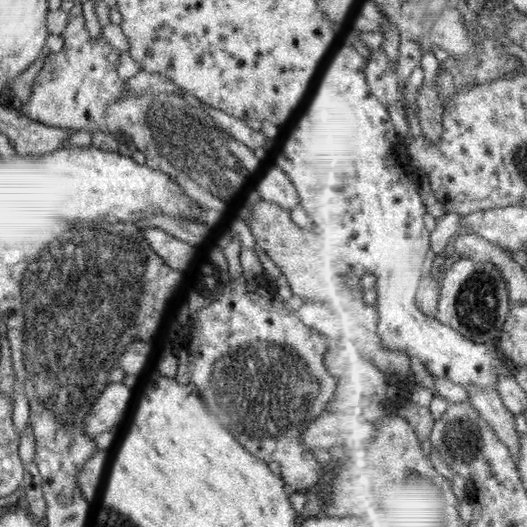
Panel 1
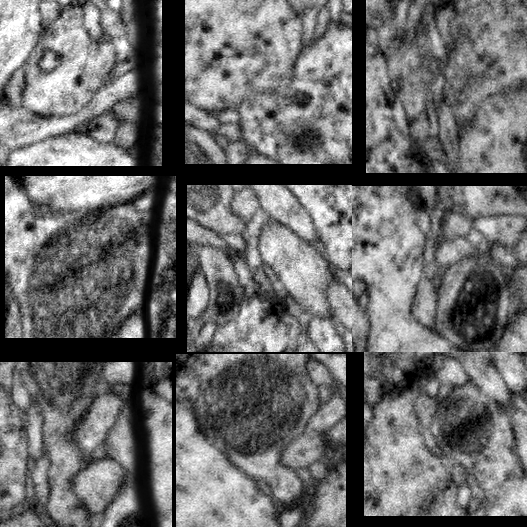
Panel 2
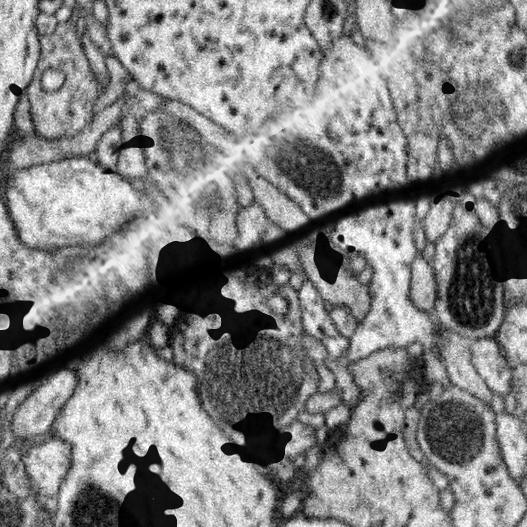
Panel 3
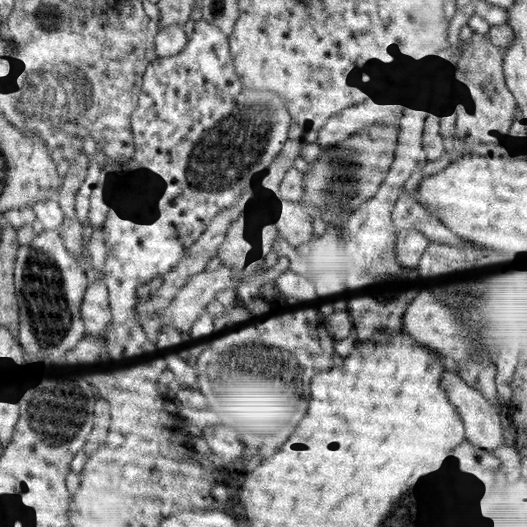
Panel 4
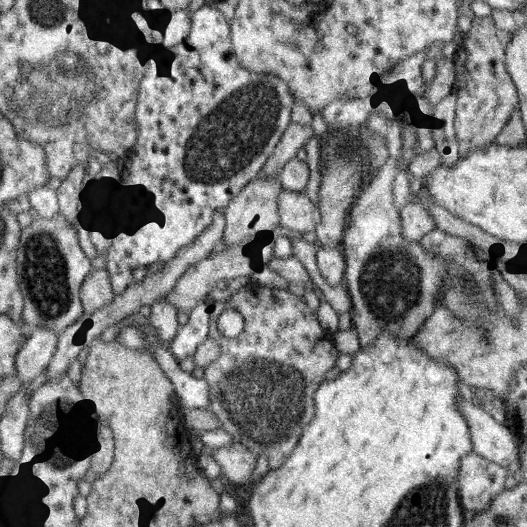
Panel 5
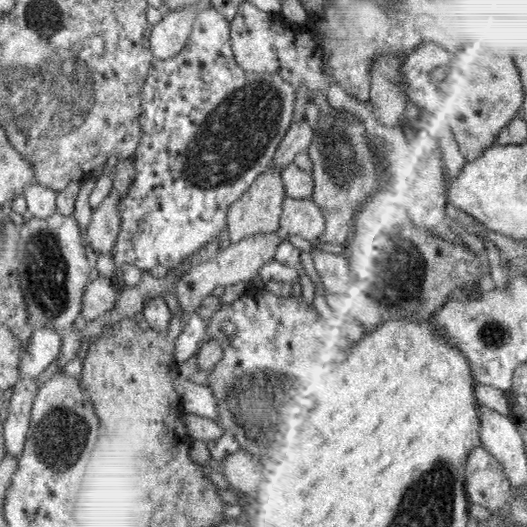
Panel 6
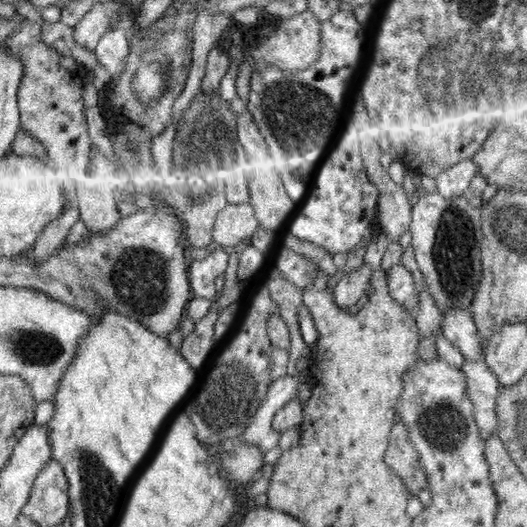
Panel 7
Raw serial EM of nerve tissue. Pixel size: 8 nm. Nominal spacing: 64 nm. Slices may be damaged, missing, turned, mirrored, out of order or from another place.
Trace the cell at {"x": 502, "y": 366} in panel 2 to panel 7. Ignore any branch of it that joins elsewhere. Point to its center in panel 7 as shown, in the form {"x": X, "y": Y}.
{"x": 458, "y": 329}

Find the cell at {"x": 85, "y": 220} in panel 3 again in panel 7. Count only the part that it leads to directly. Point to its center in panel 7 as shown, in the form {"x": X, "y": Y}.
{"x": 7, "y": 198}

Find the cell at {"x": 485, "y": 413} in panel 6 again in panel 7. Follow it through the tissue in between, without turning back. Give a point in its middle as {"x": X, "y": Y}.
{"x": 0, "y": 510}

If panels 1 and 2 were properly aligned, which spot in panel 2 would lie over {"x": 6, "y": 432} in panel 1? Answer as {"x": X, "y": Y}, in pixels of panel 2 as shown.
{"x": 12, "y": 443}

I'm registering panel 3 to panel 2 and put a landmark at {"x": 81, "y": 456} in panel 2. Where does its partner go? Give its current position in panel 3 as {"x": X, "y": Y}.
{"x": 42, "y": 433}

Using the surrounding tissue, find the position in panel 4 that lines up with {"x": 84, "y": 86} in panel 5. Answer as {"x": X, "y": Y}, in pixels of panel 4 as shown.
{"x": 85, "y": 95}

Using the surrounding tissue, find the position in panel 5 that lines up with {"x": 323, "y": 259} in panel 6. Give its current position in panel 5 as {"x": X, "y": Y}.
{"x": 325, "y": 253}

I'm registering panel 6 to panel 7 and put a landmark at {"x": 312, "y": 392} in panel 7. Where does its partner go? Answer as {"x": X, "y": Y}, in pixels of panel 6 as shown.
{"x": 181, "y": 408}

